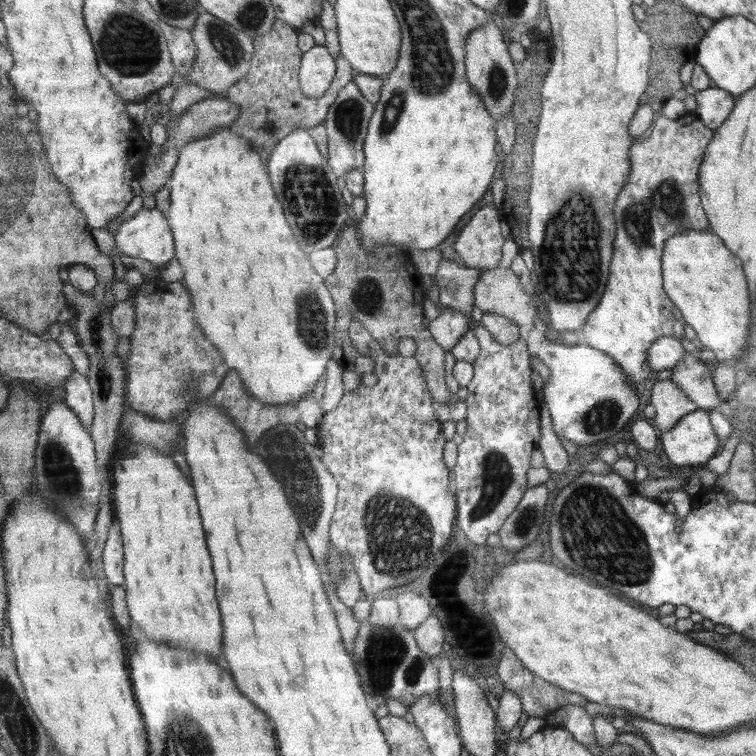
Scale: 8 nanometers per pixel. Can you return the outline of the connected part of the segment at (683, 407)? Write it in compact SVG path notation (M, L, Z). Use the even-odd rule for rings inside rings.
M669 379L658 380L652 385L649 404L655 411L651 422L659 432L671 430L682 416L696 409L696 404Z

